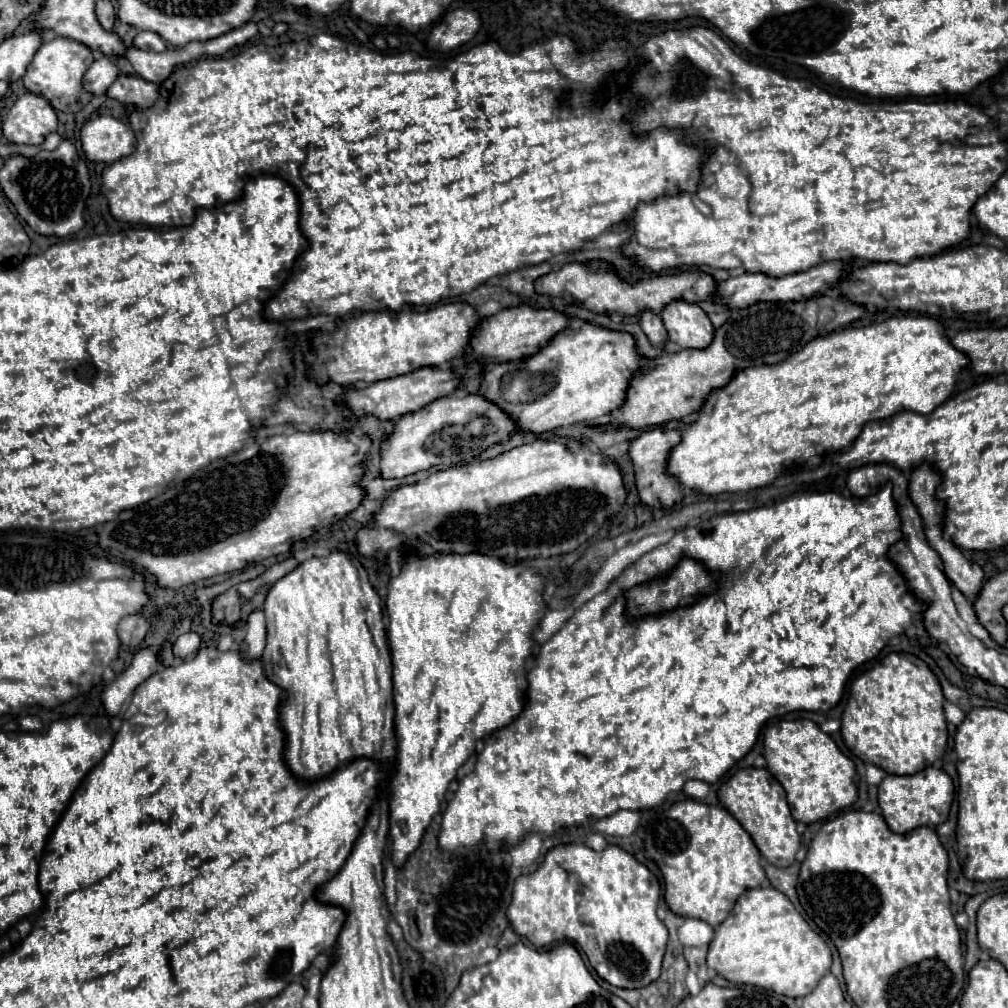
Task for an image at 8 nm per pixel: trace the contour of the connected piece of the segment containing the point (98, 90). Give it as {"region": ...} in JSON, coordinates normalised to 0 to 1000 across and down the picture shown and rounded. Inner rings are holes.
{"region":[[[98,58],[84,71],[82,89],[86,89],[92,95],[100,95],[106,91],[106,85],[110,85],[110,81],[114,81],[116,75],[118,75],[116,65],[108,58]]]}

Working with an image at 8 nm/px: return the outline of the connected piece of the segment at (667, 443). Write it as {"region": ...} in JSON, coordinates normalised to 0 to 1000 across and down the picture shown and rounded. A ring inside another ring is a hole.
{"region":[[[656,425],[650,427],[642,427],[636,433],[632,433],[626,442],[624,442],[624,454],[628,460],[628,468],[630,468],[630,482],[632,482],[632,490],[636,500],[640,502],[648,502],[648,504],[666,504],[668,500],[676,498],[678,490],[676,490],[676,482],[672,480],[672,476],[668,476],[662,468],[660,468],[660,460],[664,454],[666,444],[674,438],[674,429],[658,429]]]}

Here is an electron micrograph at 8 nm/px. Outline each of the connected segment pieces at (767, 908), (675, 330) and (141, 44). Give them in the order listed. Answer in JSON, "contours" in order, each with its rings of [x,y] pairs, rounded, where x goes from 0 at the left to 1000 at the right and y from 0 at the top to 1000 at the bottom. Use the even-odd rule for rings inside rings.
{"contours":[[[[769,881],[741,883],[727,905],[709,921],[701,958],[727,976],[745,976],[785,990],[801,988],[824,960],[824,940],[797,913],[785,893]]],[[[678,298],[666,300],[656,310],[664,337],[676,345],[701,345],[707,339],[709,325],[701,312],[691,304]]],[[[136,32],[136,36],[132,38],[132,46],[138,50],[148,50],[148,52],[162,52],[166,48],[162,38],[154,32]]]]}

